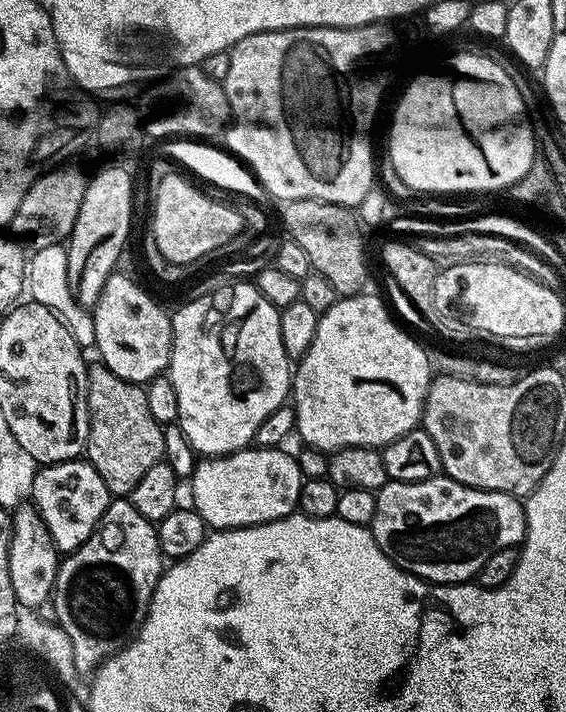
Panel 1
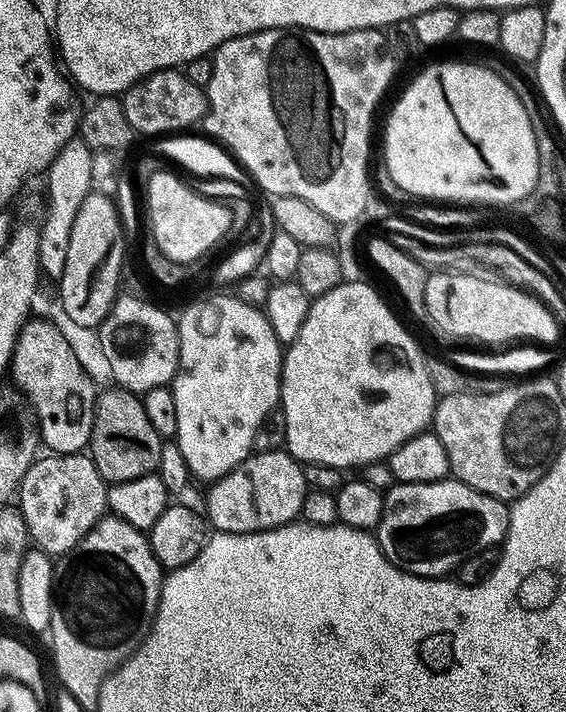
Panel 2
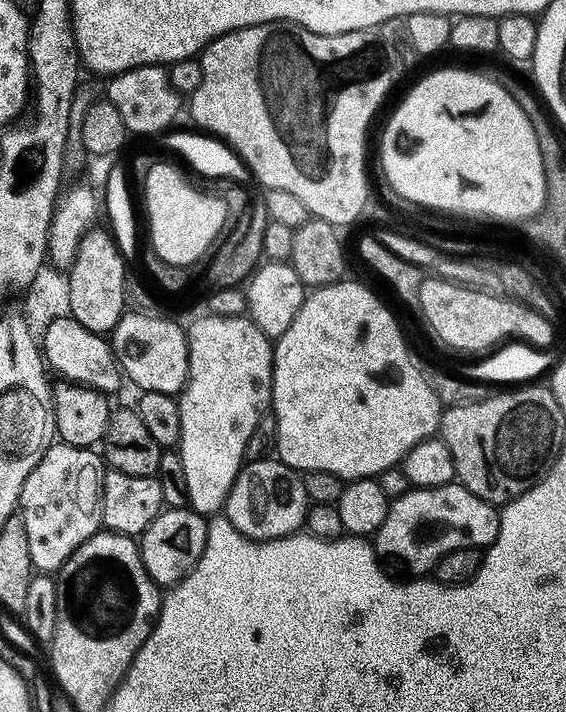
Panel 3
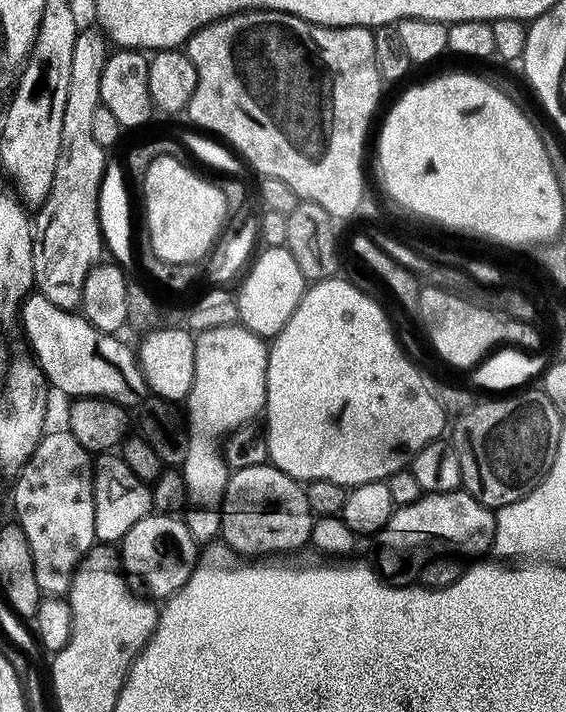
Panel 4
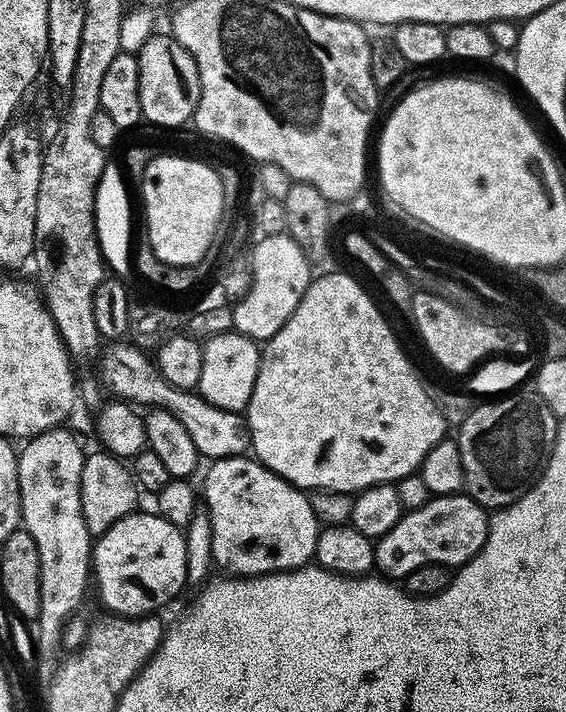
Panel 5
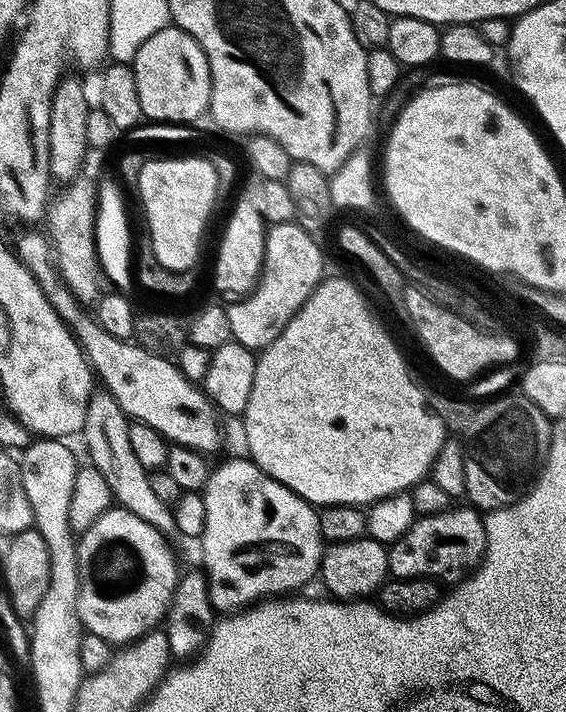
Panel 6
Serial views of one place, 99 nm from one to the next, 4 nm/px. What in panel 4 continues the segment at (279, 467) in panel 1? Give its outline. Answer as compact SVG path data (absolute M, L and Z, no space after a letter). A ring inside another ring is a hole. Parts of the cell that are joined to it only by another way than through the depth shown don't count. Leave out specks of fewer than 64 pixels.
M270 462L245 463L228 477L224 491L225 513L233 512L236 520L221 519L220 536L223 543L245 558L264 558L269 554L292 554L295 548L312 539L314 513L308 504L308 493L301 481L293 480Z

